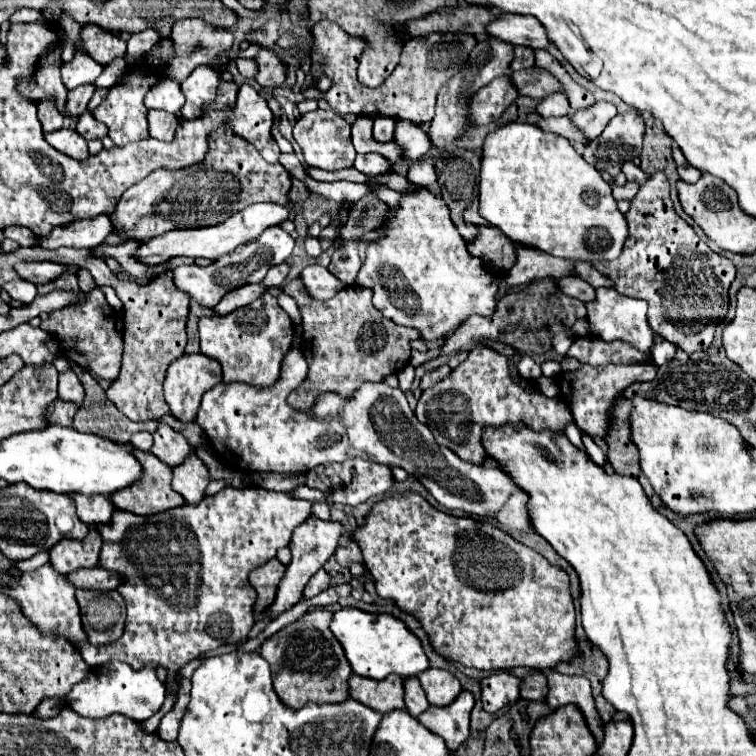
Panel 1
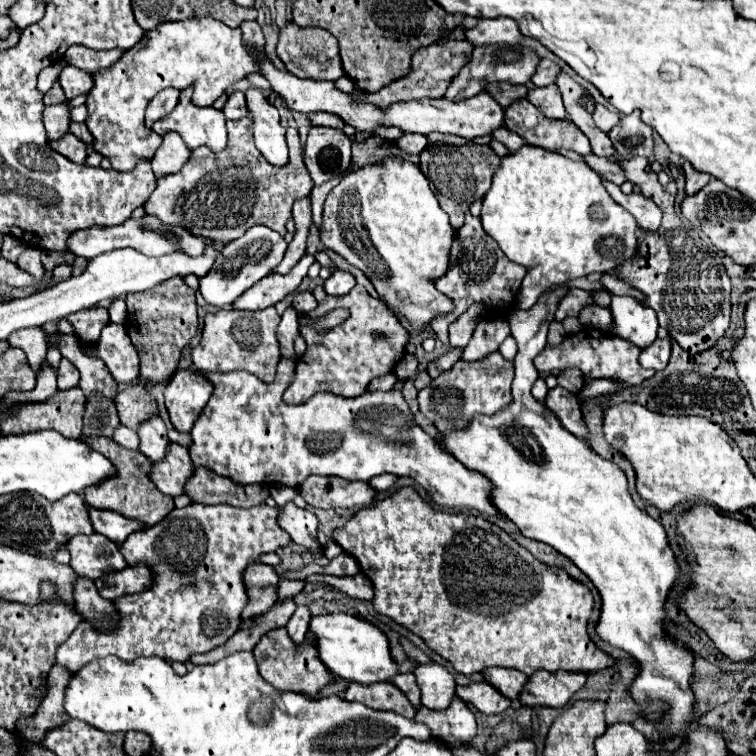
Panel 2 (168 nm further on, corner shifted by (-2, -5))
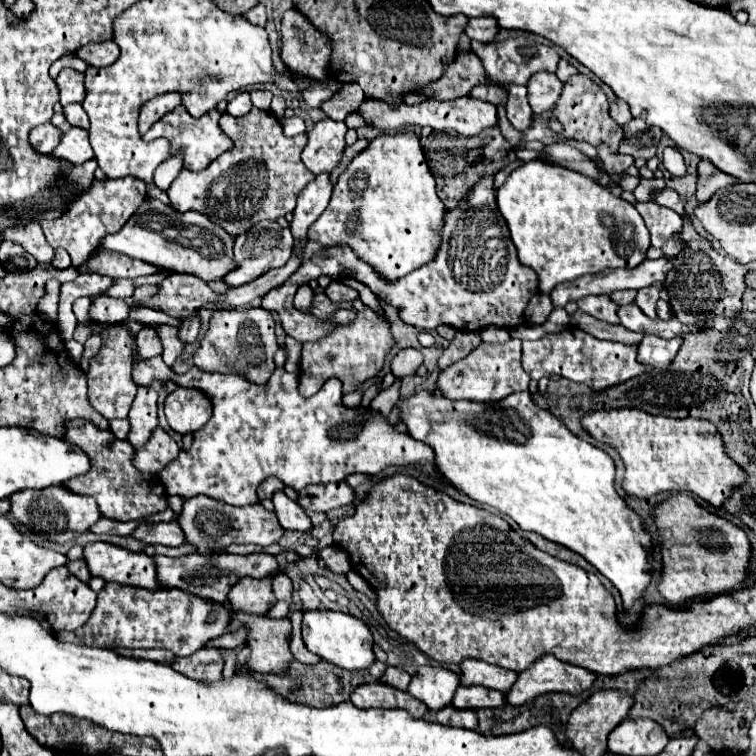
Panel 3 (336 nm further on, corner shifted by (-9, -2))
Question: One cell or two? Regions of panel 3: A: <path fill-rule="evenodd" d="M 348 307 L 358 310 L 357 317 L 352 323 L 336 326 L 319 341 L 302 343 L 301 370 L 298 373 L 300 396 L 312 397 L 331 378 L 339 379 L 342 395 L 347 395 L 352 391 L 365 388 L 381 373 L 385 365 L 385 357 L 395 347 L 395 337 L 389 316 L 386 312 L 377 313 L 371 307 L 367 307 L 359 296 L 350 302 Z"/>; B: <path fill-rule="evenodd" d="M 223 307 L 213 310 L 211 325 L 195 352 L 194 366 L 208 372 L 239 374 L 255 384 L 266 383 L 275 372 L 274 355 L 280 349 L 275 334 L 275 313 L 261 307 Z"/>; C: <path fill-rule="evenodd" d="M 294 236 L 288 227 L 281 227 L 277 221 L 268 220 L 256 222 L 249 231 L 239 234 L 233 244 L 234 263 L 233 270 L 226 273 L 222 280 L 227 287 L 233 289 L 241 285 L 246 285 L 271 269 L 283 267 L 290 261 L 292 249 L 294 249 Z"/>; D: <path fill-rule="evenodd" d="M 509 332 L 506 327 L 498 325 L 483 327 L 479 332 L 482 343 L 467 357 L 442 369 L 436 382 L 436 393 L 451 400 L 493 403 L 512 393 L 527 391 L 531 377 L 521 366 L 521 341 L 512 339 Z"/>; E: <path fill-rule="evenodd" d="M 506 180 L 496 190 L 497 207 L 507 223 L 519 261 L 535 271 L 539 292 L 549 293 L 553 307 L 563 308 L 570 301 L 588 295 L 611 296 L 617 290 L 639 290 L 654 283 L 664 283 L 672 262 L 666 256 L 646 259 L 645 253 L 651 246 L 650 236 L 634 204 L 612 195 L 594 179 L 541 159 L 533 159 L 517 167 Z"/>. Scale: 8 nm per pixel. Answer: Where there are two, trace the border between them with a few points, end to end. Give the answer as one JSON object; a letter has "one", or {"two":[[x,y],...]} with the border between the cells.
{"A":"one","B":"one","C":"one","D":{"two":[[511,338],[504,342],[482,342]]},"E":{"two":[[645,257],[633,267],[606,269],[559,282],[548,292]]}}

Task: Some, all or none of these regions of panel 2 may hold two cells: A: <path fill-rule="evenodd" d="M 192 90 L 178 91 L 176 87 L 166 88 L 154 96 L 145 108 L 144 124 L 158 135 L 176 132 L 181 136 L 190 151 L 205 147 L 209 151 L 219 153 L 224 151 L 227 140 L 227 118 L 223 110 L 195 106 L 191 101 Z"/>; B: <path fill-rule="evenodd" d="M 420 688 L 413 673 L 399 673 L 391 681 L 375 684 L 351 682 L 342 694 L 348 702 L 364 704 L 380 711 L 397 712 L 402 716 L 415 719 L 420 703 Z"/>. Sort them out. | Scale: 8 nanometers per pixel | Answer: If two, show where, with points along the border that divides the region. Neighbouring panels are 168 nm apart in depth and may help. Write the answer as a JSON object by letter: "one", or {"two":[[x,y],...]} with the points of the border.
{"A":{"two":[[180,91],[171,110],[150,127]]},"B":{"two":[[390,682],[403,695],[417,708]]}}

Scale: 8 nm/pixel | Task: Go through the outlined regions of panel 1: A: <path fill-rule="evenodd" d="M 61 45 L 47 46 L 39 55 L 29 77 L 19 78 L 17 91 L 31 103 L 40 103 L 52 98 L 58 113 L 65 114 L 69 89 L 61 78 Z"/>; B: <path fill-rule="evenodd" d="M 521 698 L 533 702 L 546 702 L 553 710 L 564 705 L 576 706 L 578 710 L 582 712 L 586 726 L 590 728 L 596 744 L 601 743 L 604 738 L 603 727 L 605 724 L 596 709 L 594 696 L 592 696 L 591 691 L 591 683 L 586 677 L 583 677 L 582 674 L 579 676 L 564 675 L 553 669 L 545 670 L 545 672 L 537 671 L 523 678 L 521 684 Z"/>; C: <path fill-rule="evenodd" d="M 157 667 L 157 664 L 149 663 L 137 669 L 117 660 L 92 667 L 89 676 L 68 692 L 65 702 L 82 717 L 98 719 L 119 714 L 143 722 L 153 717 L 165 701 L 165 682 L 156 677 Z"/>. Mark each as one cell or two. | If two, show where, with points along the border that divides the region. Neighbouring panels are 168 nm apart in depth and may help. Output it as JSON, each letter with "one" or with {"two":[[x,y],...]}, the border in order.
{"A":"one","B":{"two":[[545,672],[545,677],[548,680],[548,693],[545,701]]},"C":"one"}

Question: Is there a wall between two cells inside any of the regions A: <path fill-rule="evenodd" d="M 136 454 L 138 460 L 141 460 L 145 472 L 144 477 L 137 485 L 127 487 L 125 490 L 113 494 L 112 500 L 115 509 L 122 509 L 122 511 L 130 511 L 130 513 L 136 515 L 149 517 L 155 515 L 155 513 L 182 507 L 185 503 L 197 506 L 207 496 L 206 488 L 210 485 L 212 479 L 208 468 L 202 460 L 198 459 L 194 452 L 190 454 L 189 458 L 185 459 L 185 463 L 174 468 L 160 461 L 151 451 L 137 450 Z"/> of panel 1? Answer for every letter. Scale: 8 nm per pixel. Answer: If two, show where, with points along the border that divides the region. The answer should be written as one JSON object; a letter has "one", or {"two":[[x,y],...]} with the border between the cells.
{"A":{"two":[[173,468],[170,485],[187,502]]}}

